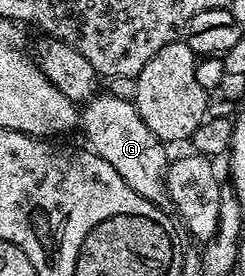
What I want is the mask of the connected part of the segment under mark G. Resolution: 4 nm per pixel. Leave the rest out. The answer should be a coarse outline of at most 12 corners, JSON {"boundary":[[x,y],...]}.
{"boundary":[[107,92],[78,122],[92,153],[138,196],[169,205],[165,143],[135,101]]}

